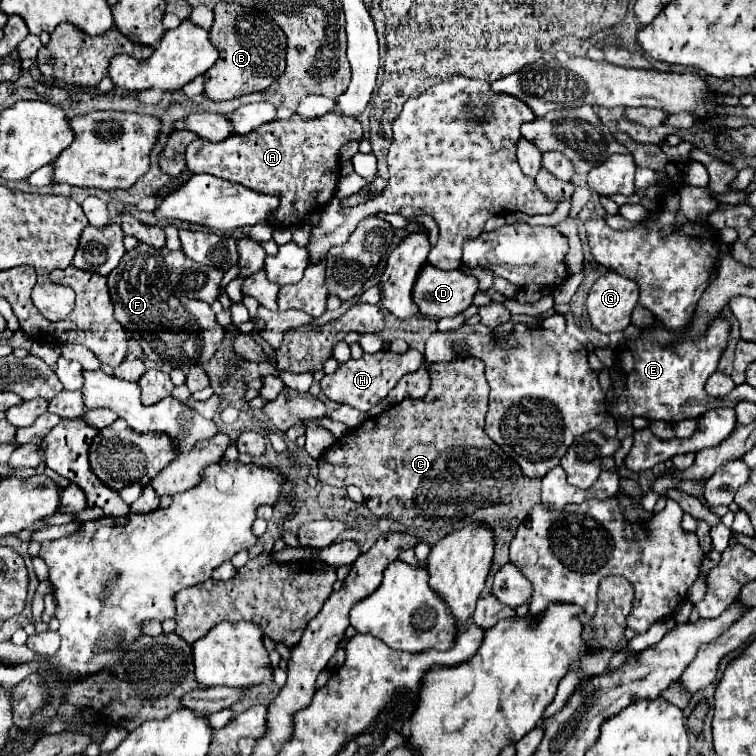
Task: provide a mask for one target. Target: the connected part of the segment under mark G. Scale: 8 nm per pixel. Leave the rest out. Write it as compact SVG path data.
M603 274L587 294L591 326L603 334L623 332L631 324L631 312L639 300L639 286L621 274Z

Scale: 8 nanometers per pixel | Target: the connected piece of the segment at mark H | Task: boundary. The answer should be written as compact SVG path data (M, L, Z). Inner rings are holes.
M391 350L363 354L359 360L351 358L349 362L339 364L333 374L325 374L321 380L321 390L333 402L349 404L361 412L367 412L397 386L401 376L405 376L409 372L417 372L423 362L425 362L425 356L417 350L407 350L405 354L395 354Z

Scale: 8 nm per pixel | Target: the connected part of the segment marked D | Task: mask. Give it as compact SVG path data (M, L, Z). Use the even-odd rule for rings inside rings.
M427 264L419 282L415 282L415 302L419 312L429 318L459 316L473 304L479 284L473 276L461 270L439 270Z

